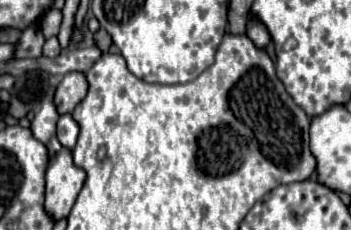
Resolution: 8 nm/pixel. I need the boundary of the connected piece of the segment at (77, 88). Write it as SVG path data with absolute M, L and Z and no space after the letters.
M67 73L61 77L59 87L55 89L55 107L59 115L67 115L75 109L75 105L87 95L87 79L83 73Z

